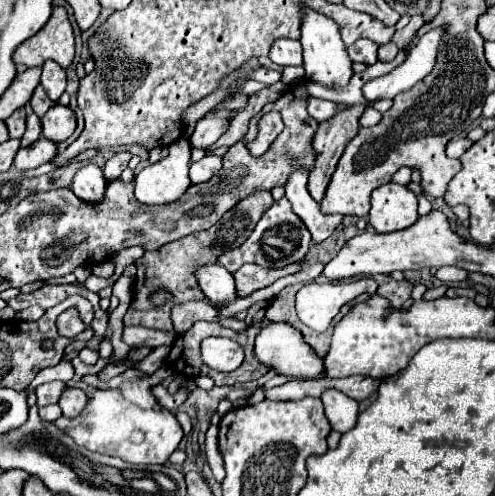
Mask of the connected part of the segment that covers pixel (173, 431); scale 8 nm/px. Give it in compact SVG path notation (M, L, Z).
M161 367L147 379L121 383L117 389L99 389L95 395L91 395L91 401L77 419L59 417L53 421L53 425L67 433L77 445L83 445L91 451L121 457L137 465L161 465L183 439L183 431L175 415L159 407L155 397L149 393L151 385L161 383L169 375L171 369Z

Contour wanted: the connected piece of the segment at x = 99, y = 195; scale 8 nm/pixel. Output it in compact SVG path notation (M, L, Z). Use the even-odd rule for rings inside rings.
M89 163L77 171L71 191L81 201L87 201L89 205L97 205L103 199L105 187L107 187L107 181L103 177L103 171L97 165Z

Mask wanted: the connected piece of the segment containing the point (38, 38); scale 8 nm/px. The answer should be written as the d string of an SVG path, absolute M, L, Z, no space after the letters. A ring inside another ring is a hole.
M53 7L53 13L35 37L19 45L13 53L15 63L23 63L27 67L41 67L47 59L57 61L61 67L69 67L75 55L75 39L71 21L67 17L65 7Z

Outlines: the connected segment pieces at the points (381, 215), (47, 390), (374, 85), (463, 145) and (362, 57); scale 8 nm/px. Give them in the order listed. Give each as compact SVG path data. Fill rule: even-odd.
M387 183L371 193L371 211L369 223L377 233L399 231L415 223L417 215L417 197L415 193L399 183Z
M51 381L51 383L43 383L37 387L37 405L45 407L45 405L53 405L59 401L61 393L67 389L67 385L63 381Z
M445 25L431 29L429 33L425 33L407 53L407 59L397 65L393 71L369 79L363 85L363 95L369 101L377 101L377 99L391 99L401 91L409 91L415 83L423 81L423 77L427 77L427 73L431 73L431 69L435 67L437 55L439 55L439 45L445 37Z
M457 137L457 139L453 139L453 141L446 146L445 152L448 157L459 159L471 145L473 145L471 139L467 139L467 137Z
M359 39L351 47L347 47L349 57L355 63L365 63L365 65L373 65L377 61L377 49L379 49L379 45L371 39Z

